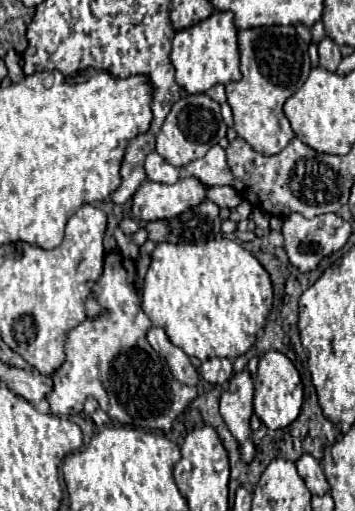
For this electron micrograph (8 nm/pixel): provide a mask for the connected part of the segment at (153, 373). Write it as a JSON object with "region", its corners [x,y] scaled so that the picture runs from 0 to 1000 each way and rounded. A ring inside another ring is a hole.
{"region":[[[341,495],[296,503],[290,538],[262,569],[273,573],[273,593],[290,601],[290,616],[239,624],[189,652],[183,710],[149,730],[155,757],[132,773],[144,804],[161,812],[228,808],[239,781],[262,777],[290,804],[307,800],[307,812],[346,832],[476,847],[493,820],[555,777],[555,761],[493,746],[470,706],[414,671],[408,652],[425,628],[397,605],[397,585],[346,519]]]}

